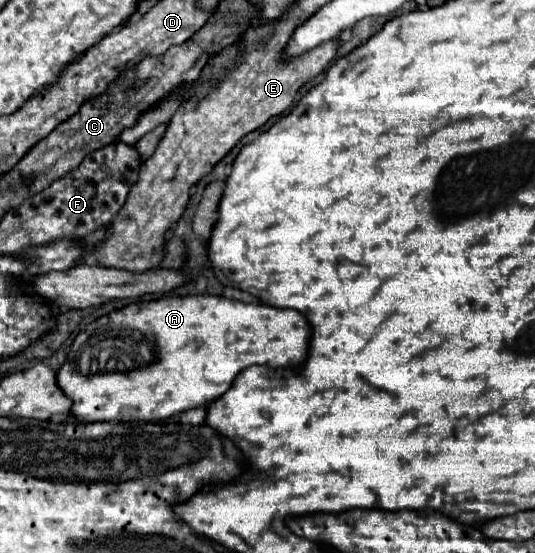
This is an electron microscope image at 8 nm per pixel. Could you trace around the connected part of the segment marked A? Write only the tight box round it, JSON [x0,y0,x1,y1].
[57,295,311,423]

